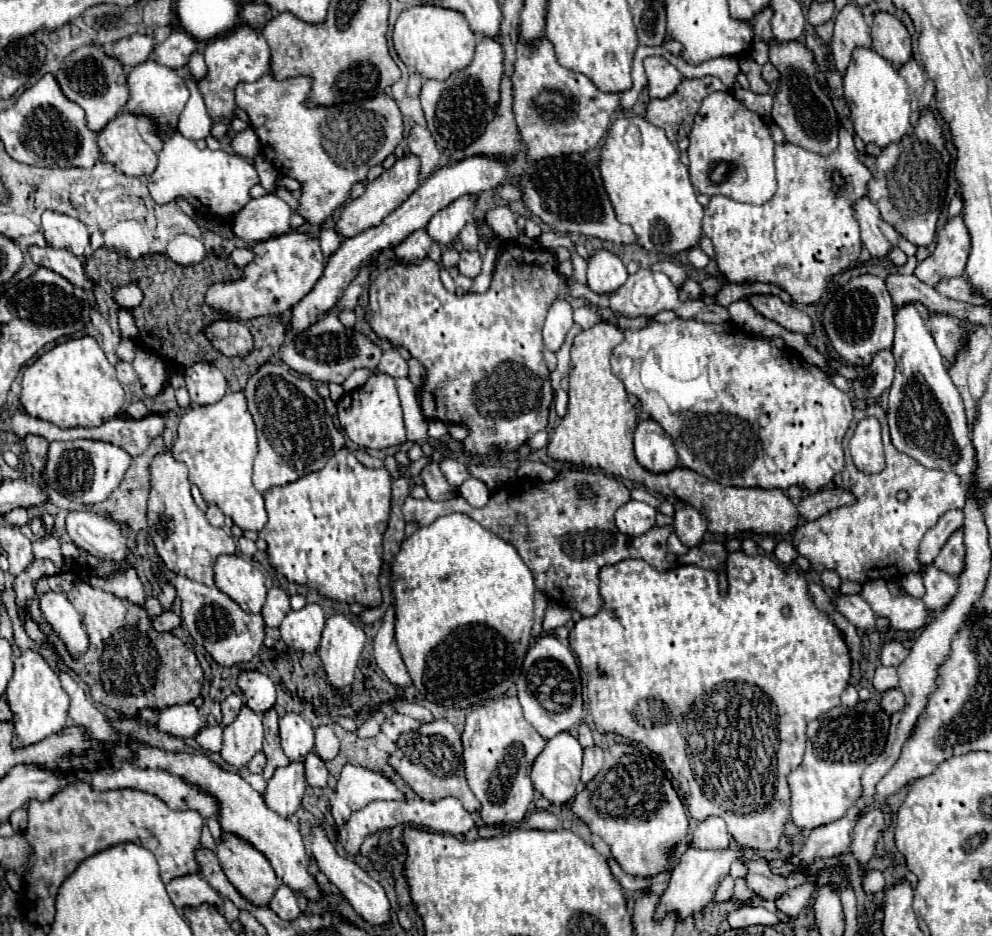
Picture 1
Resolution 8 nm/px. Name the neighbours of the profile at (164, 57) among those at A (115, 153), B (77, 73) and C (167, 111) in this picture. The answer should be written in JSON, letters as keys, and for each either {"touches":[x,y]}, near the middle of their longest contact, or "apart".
{"A":"apart","B":"apart","C":{"touches":[165,65]}}

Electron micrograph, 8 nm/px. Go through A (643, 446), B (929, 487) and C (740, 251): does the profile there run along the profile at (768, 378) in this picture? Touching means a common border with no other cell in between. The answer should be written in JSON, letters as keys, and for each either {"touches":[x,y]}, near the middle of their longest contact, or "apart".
{"A":{"touches":[666,434]},"B":{"touches":[843,448]},"C":"apart"}

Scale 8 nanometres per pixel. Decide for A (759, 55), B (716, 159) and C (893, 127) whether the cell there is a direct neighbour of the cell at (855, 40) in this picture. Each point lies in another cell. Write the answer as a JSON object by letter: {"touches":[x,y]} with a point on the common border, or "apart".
{"A":"apart","B":"apart","C":{"touches":[851,56]}}

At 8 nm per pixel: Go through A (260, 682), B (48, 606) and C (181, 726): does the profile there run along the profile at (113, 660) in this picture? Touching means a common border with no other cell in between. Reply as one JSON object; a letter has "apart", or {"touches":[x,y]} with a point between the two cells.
{"A":"apart","B":{"touches":[76,612]},"C":{"touches":[174,704]}}

